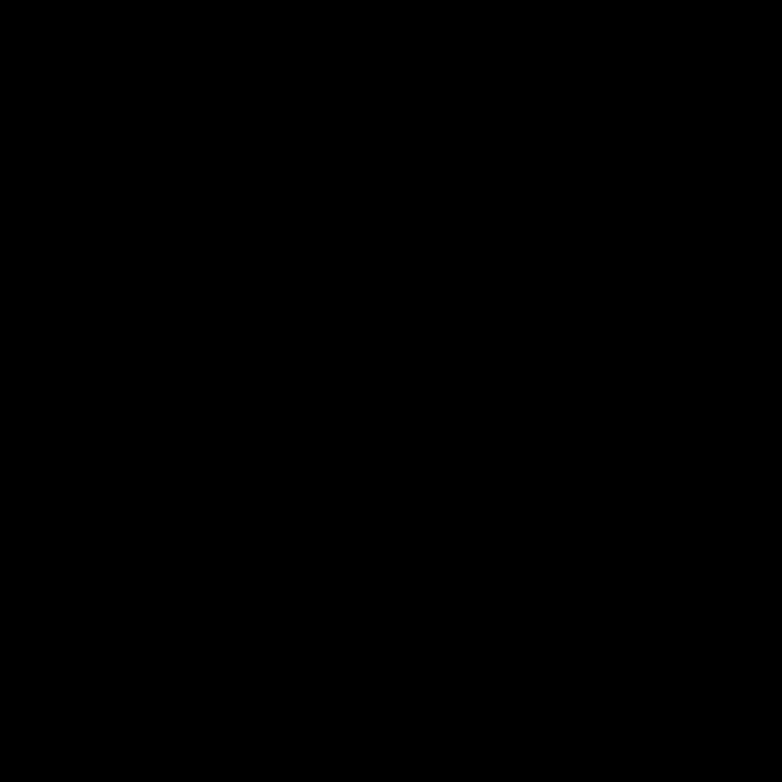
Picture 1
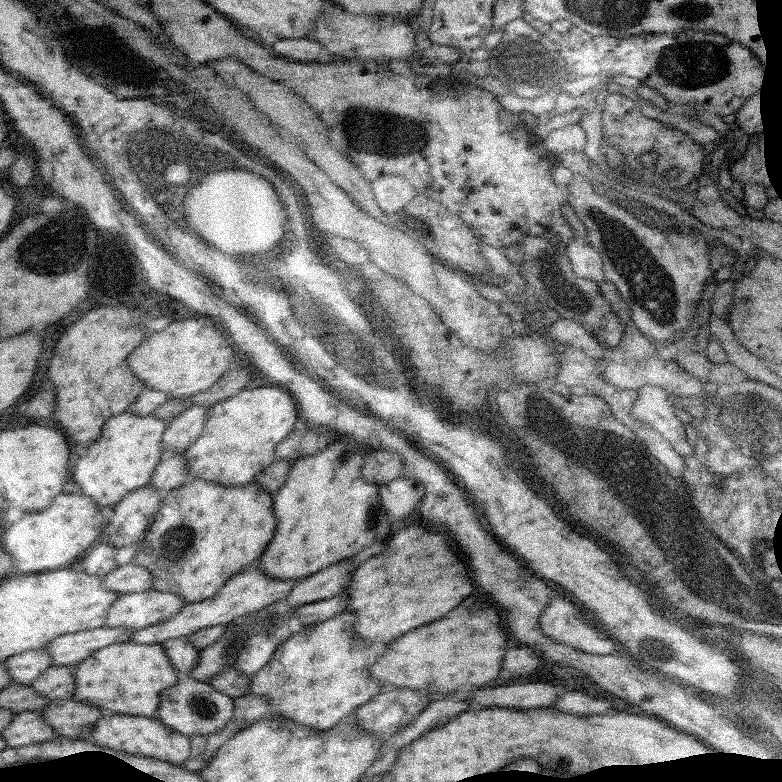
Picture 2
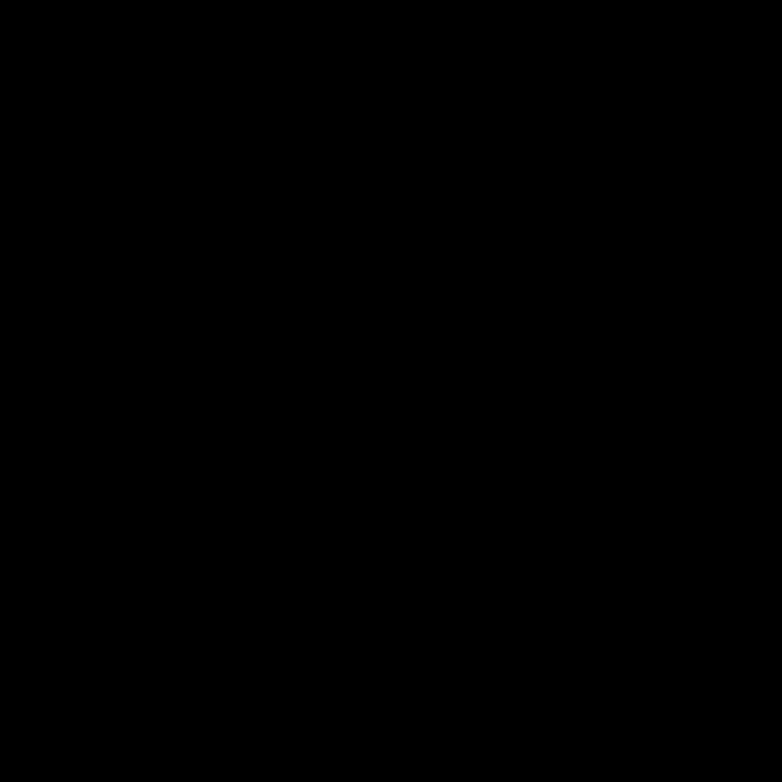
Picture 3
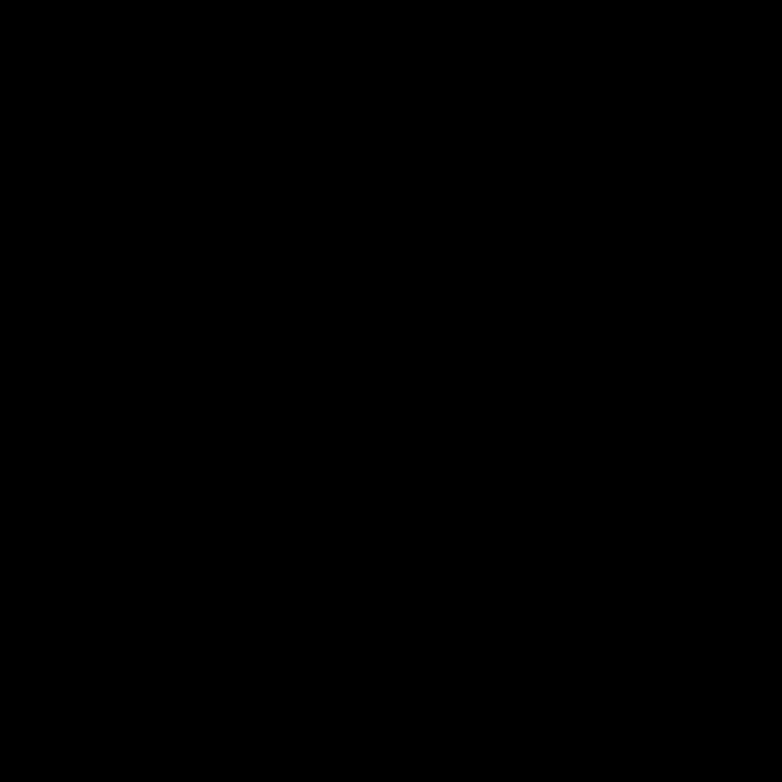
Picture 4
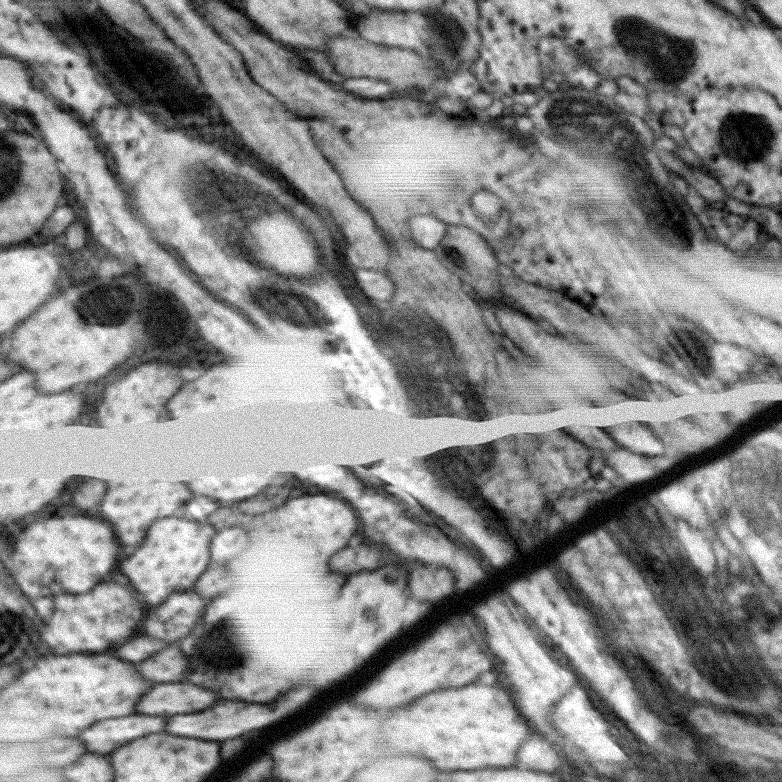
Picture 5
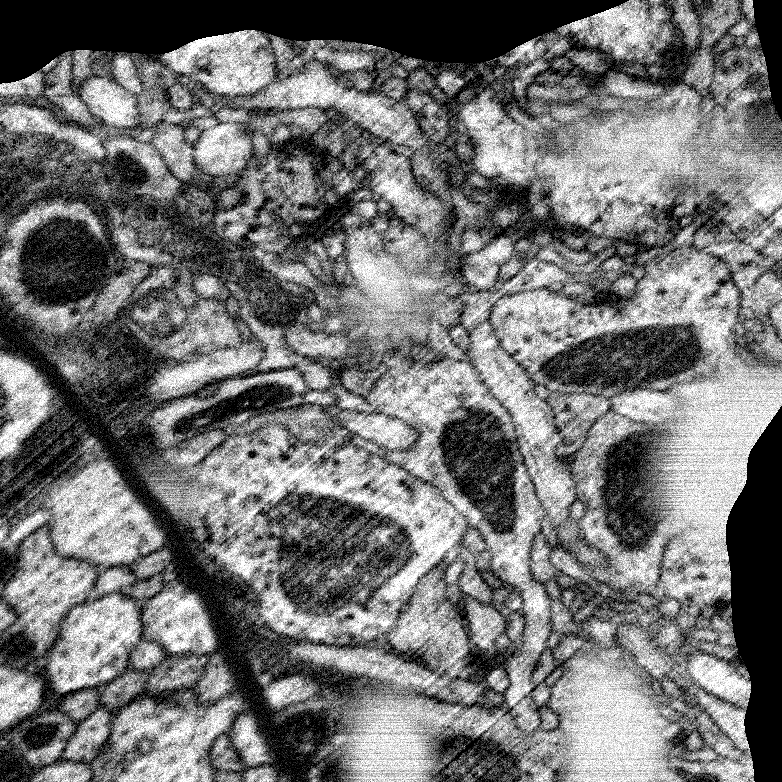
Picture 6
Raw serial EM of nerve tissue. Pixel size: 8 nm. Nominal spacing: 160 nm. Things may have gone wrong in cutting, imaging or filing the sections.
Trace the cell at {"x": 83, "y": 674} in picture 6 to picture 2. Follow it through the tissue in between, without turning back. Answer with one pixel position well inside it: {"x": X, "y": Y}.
{"x": 125, "y": 459}

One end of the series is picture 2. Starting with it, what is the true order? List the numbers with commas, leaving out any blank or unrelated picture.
2, 5, 6

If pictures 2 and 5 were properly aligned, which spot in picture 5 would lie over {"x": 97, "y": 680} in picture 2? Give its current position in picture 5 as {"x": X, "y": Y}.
{"x": 151, "y": 765}

